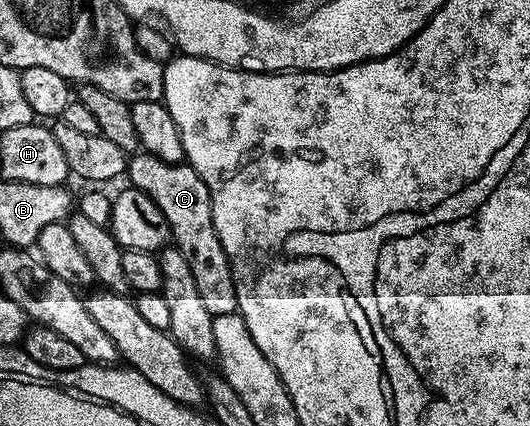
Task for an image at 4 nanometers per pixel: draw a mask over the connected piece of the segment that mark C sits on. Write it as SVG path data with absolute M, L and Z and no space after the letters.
M139 150L129 156L125 178L129 186L140 189L140 193L148 193L148 197L152 197L156 205L160 205L160 213L164 213L170 226L173 246L177 247L180 253L184 253L189 267L192 268L196 290L200 293L202 304L208 308L208 313L214 316L235 314L238 302L232 269L212 221L210 190L208 185L204 185L196 169L192 169L185 161L181 163L160 161L160 157Z

